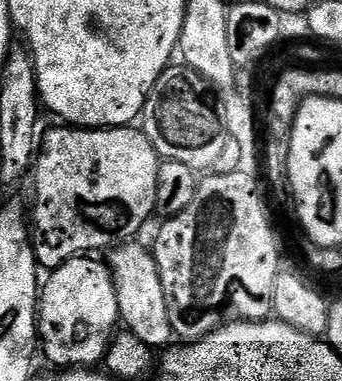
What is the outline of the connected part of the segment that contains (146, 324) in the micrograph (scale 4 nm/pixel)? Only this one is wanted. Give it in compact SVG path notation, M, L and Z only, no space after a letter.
M126 243L116 246L107 257L107 264L113 273L115 291L119 299L121 321L124 328L130 333L139 335L143 343L154 347L165 347L174 340L174 335L163 283L159 279L159 267L155 263L152 252L146 246L144 249L137 244Z

